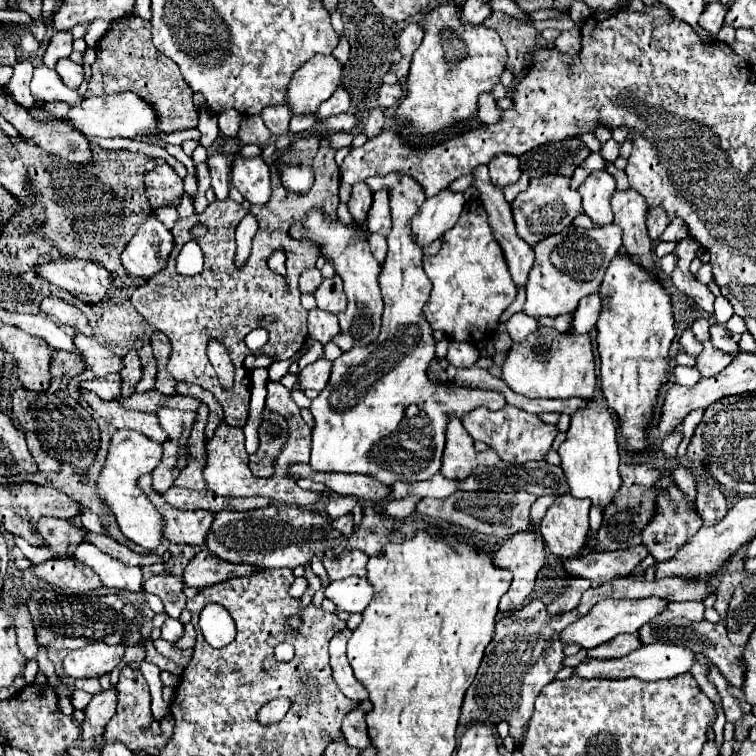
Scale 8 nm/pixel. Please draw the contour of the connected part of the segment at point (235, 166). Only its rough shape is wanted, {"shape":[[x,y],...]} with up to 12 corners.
{"shape":[[232,160],[232,184],[252,206],[270,200],[270,168]]}

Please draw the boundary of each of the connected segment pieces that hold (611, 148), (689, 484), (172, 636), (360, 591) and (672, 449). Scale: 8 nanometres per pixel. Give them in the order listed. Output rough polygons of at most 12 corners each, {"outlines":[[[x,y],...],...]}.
{"outlines":[[[610,138],[602,144],[600,154],[604,160],[618,158],[620,144]],[[678,464],[672,478],[696,504],[696,482],[690,468]],[[166,618],[160,636],[178,642],[184,626],[176,618]],[[366,578],[330,582],[324,598],[340,612],[360,614],[372,600]],[[674,430],[664,438],[662,452],[676,456],[682,432]]]}

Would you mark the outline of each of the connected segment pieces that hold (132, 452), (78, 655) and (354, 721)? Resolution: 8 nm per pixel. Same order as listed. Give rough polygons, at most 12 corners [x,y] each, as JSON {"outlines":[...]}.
{"outlines":[[[118,430],[96,484],[124,536],[150,552],[164,518],[136,482],[162,444]],[[122,644],[70,650],[64,670],[72,678],[100,678],[122,660]],[[370,700],[350,710],[340,726],[348,746],[368,748],[364,716]]]}

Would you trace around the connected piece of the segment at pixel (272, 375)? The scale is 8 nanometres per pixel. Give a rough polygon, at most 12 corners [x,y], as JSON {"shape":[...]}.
{"shape":[[299,359],[277,361],[268,368],[269,379],[279,382],[289,366]]}

